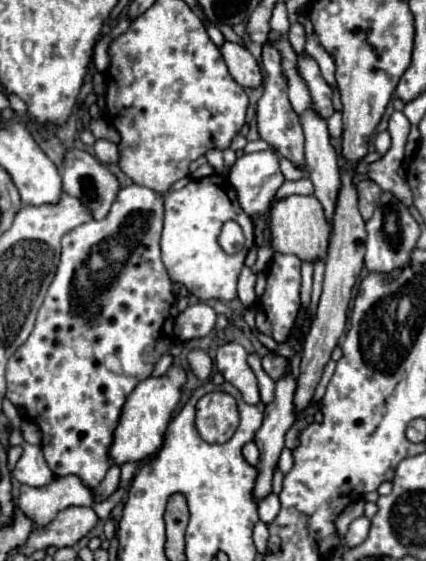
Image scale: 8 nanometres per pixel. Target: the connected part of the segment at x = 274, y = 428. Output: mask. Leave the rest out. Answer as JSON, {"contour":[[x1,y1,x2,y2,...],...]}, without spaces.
{"contour":[[288,374,288,378,282,378,276,382,276,396,274,396,274,402,266,406,266,412,264,412,264,422,262,426,258,428,256,436,254,436,254,444,258,446,260,450,260,462,256,466,256,484,254,484,254,490,252,490,252,496,256,502,264,500,270,492,272,492,272,476,274,476,274,470,278,466,278,458,280,458,280,452,284,450,284,436,288,432,288,428,294,424,294,390,296,390,296,382,294,378]]}

